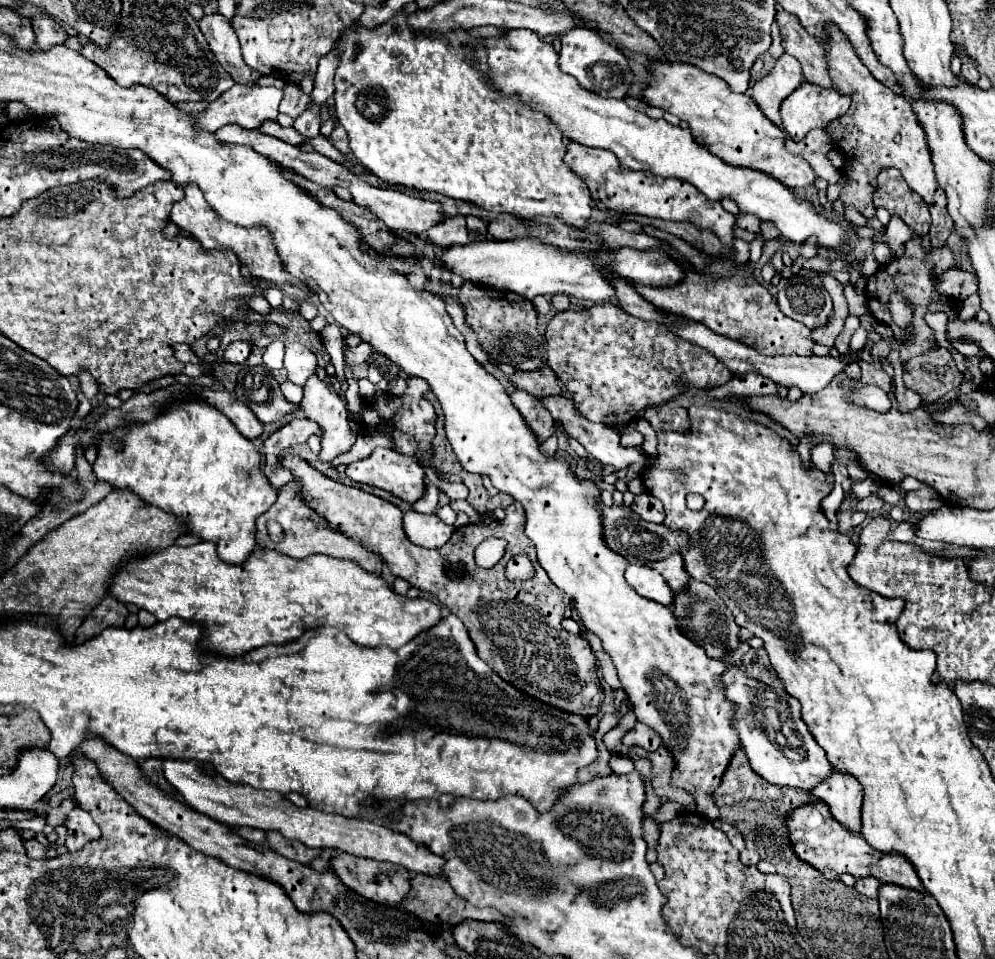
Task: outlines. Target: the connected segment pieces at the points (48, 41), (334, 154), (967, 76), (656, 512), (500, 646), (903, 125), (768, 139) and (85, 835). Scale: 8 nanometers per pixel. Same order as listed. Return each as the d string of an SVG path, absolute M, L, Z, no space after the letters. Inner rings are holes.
M36 12L32 16L32 28L36 32L36 46L40 50L50 50L56 44L64 44L68 38L64 28L60 24L54 24L54 20L42 12Z
M316 136L316 138L308 140L308 142L312 144L312 148L314 148L316 152L320 152L320 154L324 154L324 156L328 156L328 158L340 162L340 164L344 164L344 156L330 144L328 138L324 138L324 136Z
M962 60L962 74L964 74L964 80L970 84L976 84L978 82L978 70L976 70L976 66L974 66L974 62L970 62L970 60Z
M640 494L640 496L636 496L630 508L632 508L642 520L646 520L646 522L662 524L662 520L664 520L664 510L662 510L660 500L656 500L656 498L650 496L650 494Z
M286 456L286 458L284 458L284 460L280 460L280 462L282 462L282 466L286 466L286 468L294 474L294 478L298 478L298 480L300 480L304 500L306 500L310 506L314 506L314 508L316 508L316 512L320 512L320 516L324 516L328 522L332 522L332 526L334 526L334 528L338 528L338 530L342 530L342 532L346 532L346 536L350 536L352 540L356 540L356 542L364 544L364 548L372 550L372 552L374 552L374 554L378 554L382 560L386 560L386 564L388 564L388 568L390 568L390 572L392 572L394 576L404 578L406 582L410 582L414 588L418 588L418 590L422 590L422 592L430 592L430 594L434 594L434 596L436 596L436 600L438 600L442 606L446 606L452 614L456 614L456 616L464 622L464 626L466 626L466 630L468 630L468 634L470 634L470 638L472 638L472 642L474 642L474 646L476 646L478 656L480 656L480 658L482 658L482 660L484 660L484 662L486 662L486 664L488 664L494 672L498 672L498 676L502 676L502 680L506 680L508 684L512 684L512 686L514 686L514 688L518 688L520 692L526 692L528 696L532 696L532 698L536 698L536 700L540 700L540 702L544 702L544 704L548 704L548 706L552 706L552 708L558 708L558 710L562 710L562 712L568 712L568 714L578 714L578 716L582 716L582 718L586 718L586 720L598 714L598 710L600 710L600 706L602 706L602 700L604 700L604 690L602 690L600 678L598 678L598 674L596 674L596 658L594 658L594 654L592 654L592 650L590 650L590 646L588 646L586 638L582 638L580 634L576 636L576 634L566 632L566 630L562 628L562 624L560 624L564 618L570 618L570 616L572 616L572 598L570 598L570 596L566 596L560 588L556 588L556 586L548 580L548 574L544 572L544 568L538 564L534 544L532 544L532 540L528 540L528 536L524 534L526 512L524 512L524 508L522 508L522 504L520 504L520 502L514 502L514 504L510 504L510 506L506 508L506 518L504 518L502 522L498 522L498 520L496 520L496 522L492 522L490 526L486 526L486 524L466 524L466 526L462 526L462 528L456 528L456 530L454 530L454 534L452 534L452 538L448 540L448 544L444 544L442 548L438 548L438 550L424 550L424 548L420 548L420 546L414 546L414 544L406 538L406 534L404 534L404 530L402 530L402 512L400 512L394 504L390 504L390 502L386 502L386 500L382 500L382 498L378 498L378 496L372 496L372 494L368 494L368 492L362 492L362 490L358 490L358 488L350 488L350 486L344 486L344 484L340 484L340 482L334 482L334 480L326 478L324 474L320 474L318 470L314 470L312 466L308 466L308 464L306 464L302 458L298 458L298 456ZM488 536L504 538L504 540L508 542L508 546L506 546L506 554L504 554L504 558L502 558L502 560L500 560L494 568L484 570L484 568L476 566L476 562L474 562L474 548L476 548L482 540L486 540ZM516 554L526 554L526 556L532 560L532 564L534 564L534 568L536 568L536 576L534 576L534 578L540 578L540 580L530 578L530 580L526 580L526 582L510 582L510 580L506 578L506 574L504 574L506 562L508 562L512 556L516 556Z
M832 36L832 44L824 44L824 48L834 88L840 94L852 98L850 110L826 128L826 134L832 138L834 146L844 154L846 160L842 174L848 186L842 188L840 200L844 202L844 206L858 210L864 218L872 218L872 192L876 190L876 176L884 168L898 168L910 190L928 204L932 214L930 242L932 248L942 248L952 232L952 218L946 212L944 190L936 184L924 130L920 128L910 102L904 96L888 92L888 88L884 88L884 84L880 84L868 72L868 68L864 68L864 64L860 64L860 58L856 56L856 52L852 52L852 46L848 44L848 40L844 40L844 36Z
M652 60L648 72L650 84L640 94L640 98L650 106L658 106L664 112L678 116L680 120L686 120L694 140L706 146L726 164L758 170L792 190L806 188L816 180L814 170L804 162L804 158L786 152L782 130L774 128L774 124L762 116L760 108L748 94L732 92L724 80L706 74L692 64Z
M74 808L66 820L64 826L68 828L68 836L66 836L66 848L68 852L76 852L80 850L84 844L92 842L92 840L100 840L102 832L98 828L98 824L92 820L92 816L88 812L84 812L82 808Z

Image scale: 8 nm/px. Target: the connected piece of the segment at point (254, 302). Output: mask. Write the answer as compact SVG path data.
M250 296L250 298L246 298L246 302L250 304L250 310L254 310L254 312L258 312L262 316L266 316L270 312L270 304L266 302L264 296Z

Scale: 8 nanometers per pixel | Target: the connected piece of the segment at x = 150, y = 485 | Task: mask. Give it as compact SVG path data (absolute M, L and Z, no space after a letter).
M194 396L184 398L184 400L180 400L180 402L174 402L174 404L168 404L168 406L164 408L164 412L160 412L160 416L154 418L154 420L150 420L150 422L134 422L132 424L133 425L127 426L130 428L114 428L114 430L108 430L108 432L104 432L104 434L100 436L98 458L96 458L96 462L92 464L94 474L96 474L100 480L110 482L114 488L128 488L128 490L132 490L134 494L138 494L144 502L148 502L148 504L152 504L152 506L158 506L158 508L162 508L162 510L166 510L166 512L172 512L172 514L176 514L178 518L184 518L184 520L188 522L188 528L190 528L192 534L200 536L202 540L210 540L210 542L214 542L214 544L218 546L218 556L220 556L220 560L224 560L226 564L242 564L242 562L248 558L248 554L254 550L254 546L256 546L256 538L254 538L254 536L256 536L256 534L254 534L254 532L256 532L256 526L254 526L256 518L258 518L262 512L266 512L266 510L276 502L276 490L270 486L268 478L264 476L264 472L261 470L261 454L252 441L240 434L238 428L236 428L222 412L218 412L218 408L210 406L210 404L204 402L204 400L196 400Z

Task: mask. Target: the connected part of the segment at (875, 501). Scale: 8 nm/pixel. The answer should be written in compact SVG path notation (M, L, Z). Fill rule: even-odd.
M872 494L872 496L868 496L868 498L858 500L852 510L854 510L854 512L866 512L866 514L878 514L878 512L882 510L882 506L884 506L884 502L882 502L876 494Z

